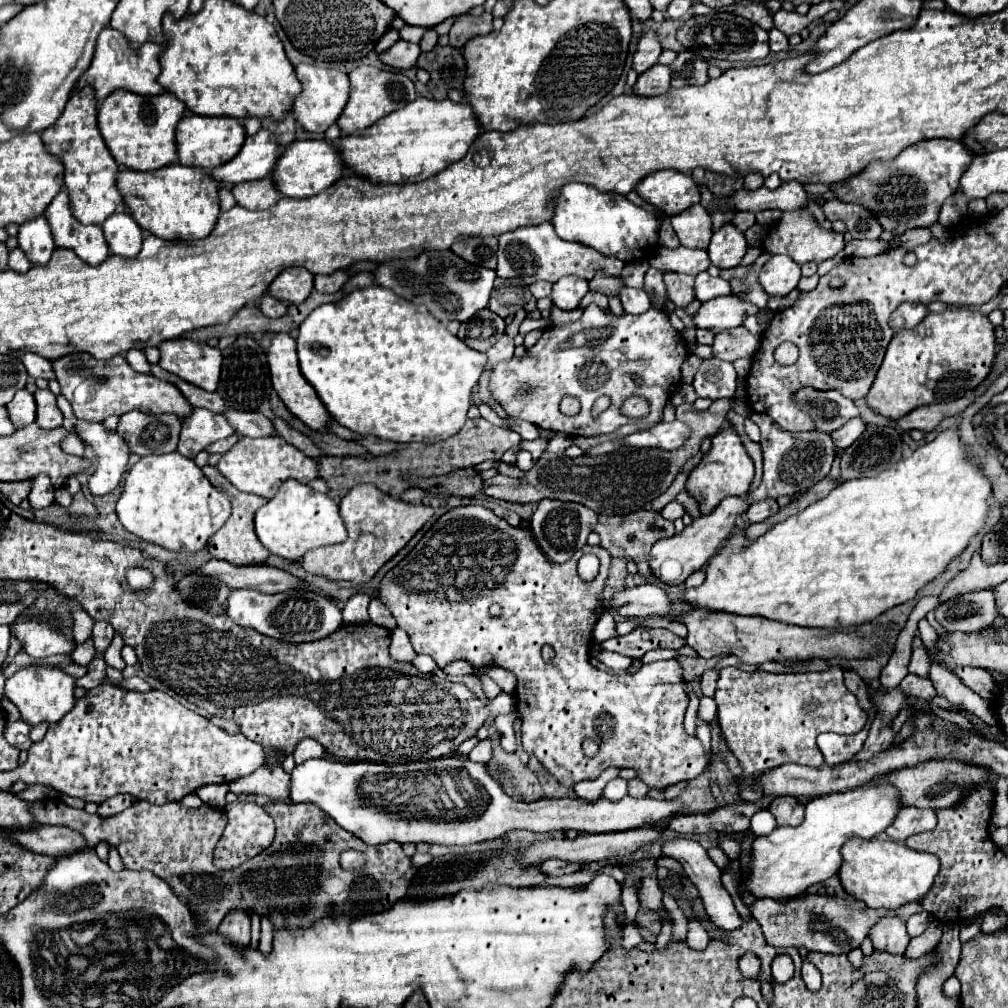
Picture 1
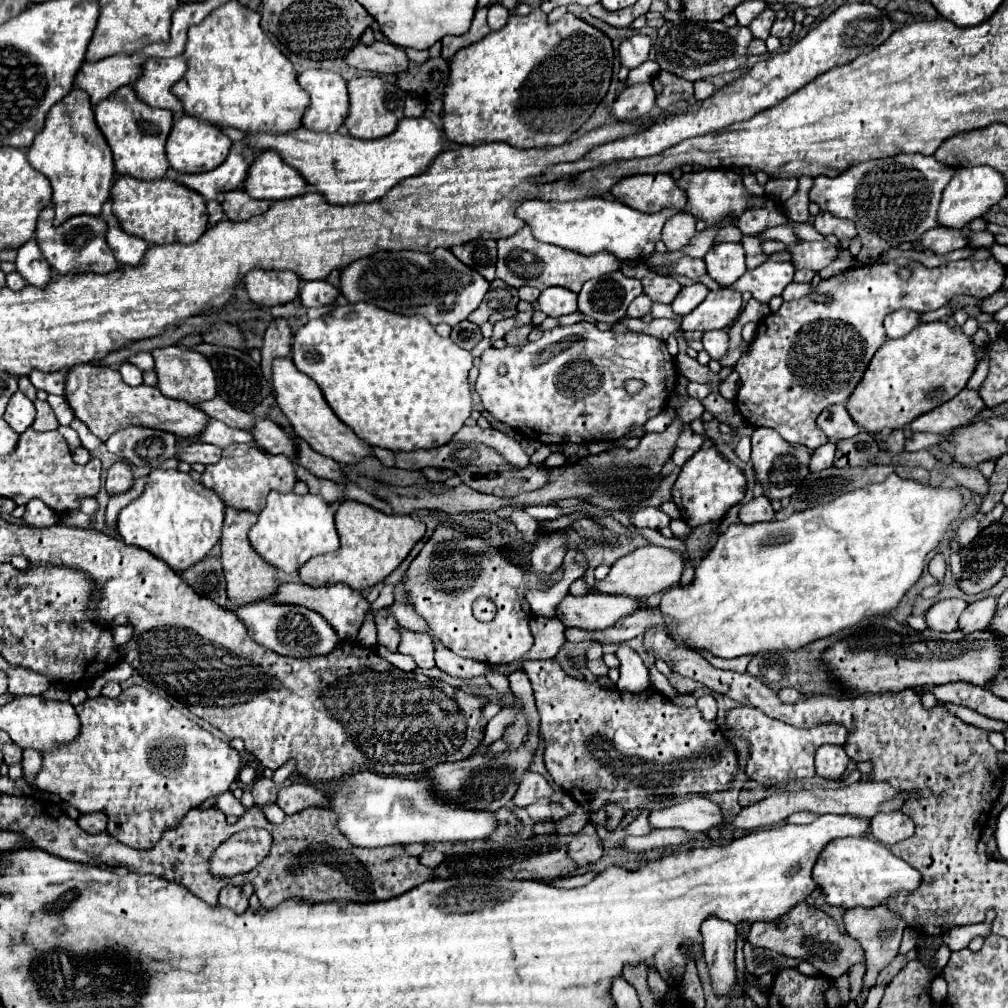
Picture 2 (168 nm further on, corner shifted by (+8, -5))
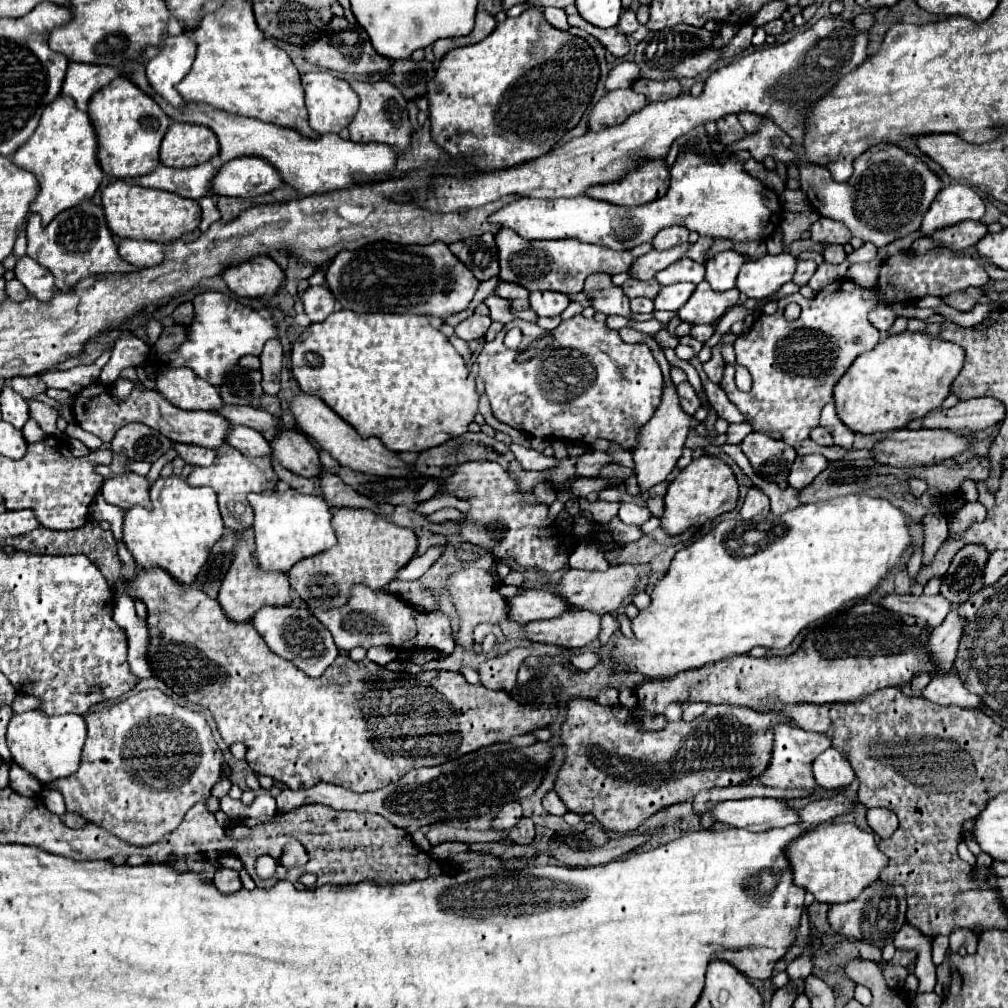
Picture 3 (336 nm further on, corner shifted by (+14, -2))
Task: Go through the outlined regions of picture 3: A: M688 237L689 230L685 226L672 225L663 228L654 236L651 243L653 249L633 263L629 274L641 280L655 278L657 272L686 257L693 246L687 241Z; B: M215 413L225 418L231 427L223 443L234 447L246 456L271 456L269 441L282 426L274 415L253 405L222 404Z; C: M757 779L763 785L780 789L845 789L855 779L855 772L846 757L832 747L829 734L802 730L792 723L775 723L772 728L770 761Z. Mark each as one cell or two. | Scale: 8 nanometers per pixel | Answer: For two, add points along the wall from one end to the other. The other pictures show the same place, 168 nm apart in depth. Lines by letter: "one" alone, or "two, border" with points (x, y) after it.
A: two, border (687, 241), (679, 242), (666, 249), (653, 249)
B: two, border (231, 426), (247, 425), (255, 429), (268, 441)
C: two, border (831, 747), (824, 749), (813, 760), (812, 775), (817, 786)

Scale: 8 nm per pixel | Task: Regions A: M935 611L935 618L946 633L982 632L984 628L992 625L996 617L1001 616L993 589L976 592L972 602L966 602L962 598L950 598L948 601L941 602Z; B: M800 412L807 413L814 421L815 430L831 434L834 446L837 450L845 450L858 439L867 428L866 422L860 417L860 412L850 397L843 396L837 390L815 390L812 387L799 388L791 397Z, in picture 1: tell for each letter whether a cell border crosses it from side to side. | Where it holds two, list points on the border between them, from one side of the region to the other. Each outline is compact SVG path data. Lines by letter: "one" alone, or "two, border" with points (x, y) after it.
A: one
B: two, border (858, 415), (853, 416), (830, 433)

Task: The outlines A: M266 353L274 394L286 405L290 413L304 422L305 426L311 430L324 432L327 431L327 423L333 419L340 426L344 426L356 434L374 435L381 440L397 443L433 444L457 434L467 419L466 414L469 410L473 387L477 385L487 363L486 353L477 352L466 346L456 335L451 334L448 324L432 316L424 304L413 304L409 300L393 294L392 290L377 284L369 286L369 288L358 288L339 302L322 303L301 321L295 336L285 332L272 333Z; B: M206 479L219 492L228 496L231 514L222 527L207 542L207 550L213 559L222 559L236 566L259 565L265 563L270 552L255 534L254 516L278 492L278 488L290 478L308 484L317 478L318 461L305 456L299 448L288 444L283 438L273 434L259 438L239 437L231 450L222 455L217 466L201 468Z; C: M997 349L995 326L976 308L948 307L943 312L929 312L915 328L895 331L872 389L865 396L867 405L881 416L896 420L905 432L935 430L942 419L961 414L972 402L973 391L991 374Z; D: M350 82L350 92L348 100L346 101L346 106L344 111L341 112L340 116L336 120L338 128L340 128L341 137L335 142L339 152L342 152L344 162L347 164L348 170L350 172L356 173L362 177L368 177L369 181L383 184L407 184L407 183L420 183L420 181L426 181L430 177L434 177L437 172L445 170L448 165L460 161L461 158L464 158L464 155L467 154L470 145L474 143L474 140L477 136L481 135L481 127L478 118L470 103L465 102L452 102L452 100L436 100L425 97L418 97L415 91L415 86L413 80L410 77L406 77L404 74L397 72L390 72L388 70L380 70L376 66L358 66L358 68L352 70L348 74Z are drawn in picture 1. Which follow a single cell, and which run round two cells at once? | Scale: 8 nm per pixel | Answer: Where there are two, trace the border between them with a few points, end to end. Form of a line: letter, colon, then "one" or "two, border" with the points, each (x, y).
A: two, border (295, 336), (299, 370), (331, 418)
B: two, border (217, 466), (217, 469), (241, 491), (259, 494), (267, 499)
C: two, border (969, 397), (963, 396), (949, 401), (920, 405), (907, 411), (896, 420)
D: two, border (417, 97), (388, 113), (362, 131), (342, 135)

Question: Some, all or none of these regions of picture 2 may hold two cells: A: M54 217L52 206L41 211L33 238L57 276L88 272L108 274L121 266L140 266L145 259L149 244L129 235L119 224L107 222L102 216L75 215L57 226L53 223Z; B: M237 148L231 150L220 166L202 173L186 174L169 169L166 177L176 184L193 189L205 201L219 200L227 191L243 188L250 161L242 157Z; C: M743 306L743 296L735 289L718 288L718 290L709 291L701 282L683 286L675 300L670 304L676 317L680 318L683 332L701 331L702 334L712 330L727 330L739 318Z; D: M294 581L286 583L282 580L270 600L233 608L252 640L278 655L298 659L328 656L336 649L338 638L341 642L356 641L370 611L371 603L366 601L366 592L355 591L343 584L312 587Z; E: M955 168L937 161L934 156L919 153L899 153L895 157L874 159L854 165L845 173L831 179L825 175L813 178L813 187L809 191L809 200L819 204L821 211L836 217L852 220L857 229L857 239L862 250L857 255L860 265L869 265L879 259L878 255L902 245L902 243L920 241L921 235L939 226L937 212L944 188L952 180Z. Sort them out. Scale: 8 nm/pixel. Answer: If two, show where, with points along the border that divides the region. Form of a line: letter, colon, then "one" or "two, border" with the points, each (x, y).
A: two, border (111, 224), (106, 230), (105, 241), (113, 256), (121, 265)
B: one
C: two, border (709, 291), (692, 310), (679, 317)
D: two, border (269, 600), (276, 603), (299, 604), (315, 610), (335, 630), (339, 637)
E: one

